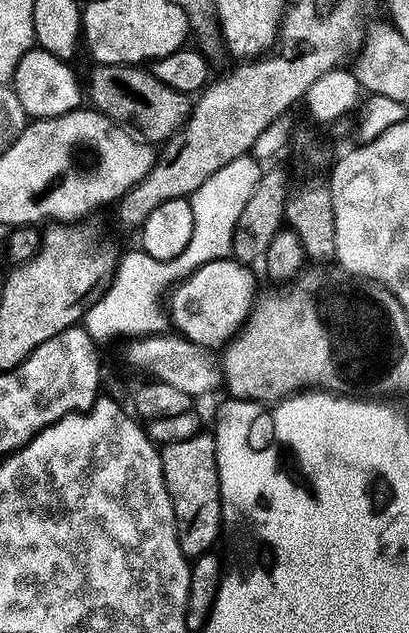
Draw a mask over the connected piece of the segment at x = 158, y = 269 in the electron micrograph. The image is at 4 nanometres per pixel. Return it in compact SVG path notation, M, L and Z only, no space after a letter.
M251 156L230 160L226 168L218 168L218 172L214 172L214 176L210 176L206 184L202 184L202 188L193 192L190 201L194 212L194 232L190 232L190 244L186 244L186 248L182 248L178 256L163 262L154 260L154 256L150 256L142 248L128 250L125 254L123 251L119 255L111 282L82 319L82 325L92 341L103 344L112 342L115 338L131 340L165 333L166 310L162 299L173 286L183 282L202 264L231 255L232 237L242 216L242 208L246 208L246 200L250 200L261 173L261 163Z

